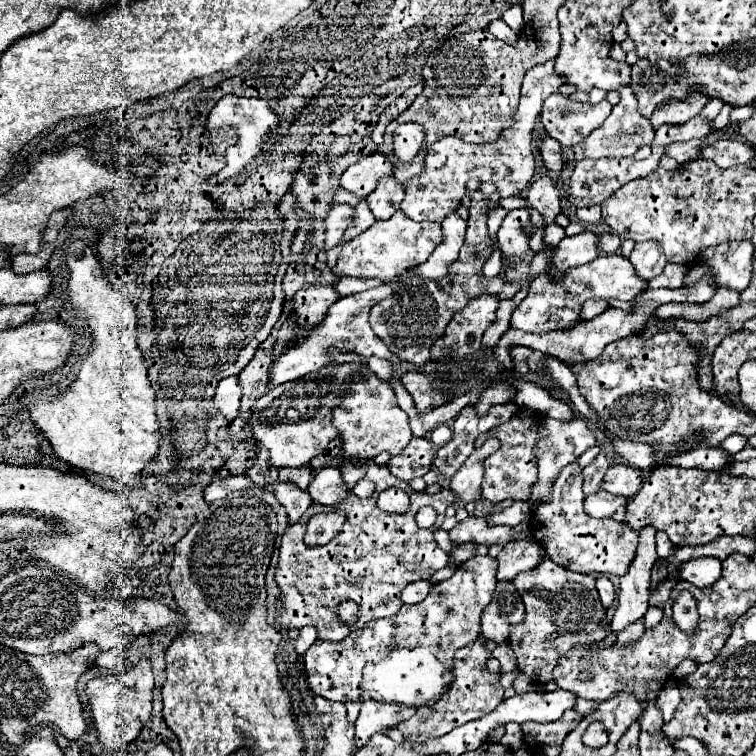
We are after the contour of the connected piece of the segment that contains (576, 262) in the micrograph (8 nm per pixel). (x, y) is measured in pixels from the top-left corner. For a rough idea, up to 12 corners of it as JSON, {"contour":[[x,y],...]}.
{"contour":[[592,232],[566,236],[550,262],[552,280],[598,256]]}

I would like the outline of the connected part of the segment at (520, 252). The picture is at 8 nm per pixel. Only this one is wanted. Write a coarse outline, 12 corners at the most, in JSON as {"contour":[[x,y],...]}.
{"contour":[[512,210],[498,230],[508,282],[528,286],[528,210]]}

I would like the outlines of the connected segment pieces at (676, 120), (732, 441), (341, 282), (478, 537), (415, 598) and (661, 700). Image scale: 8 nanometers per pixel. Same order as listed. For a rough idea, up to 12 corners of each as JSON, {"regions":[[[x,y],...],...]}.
{"regions":[[[692,94],[684,102],[660,104],[650,124],[684,124],[698,116],[708,98]],[[734,434],[722,442],[728,454],[740,452],[748,438]],[[338,278],[334,288],[342,294],[356,294],[372,286],[380,286],[380,280]],[[468,516],[450,538],[454,544],[504,544],[516,534],[508,526],[488,526]],[[428,580],[408,584],[404,604],[418,604],[430,592]],[[666,686],[658,694],[658,706],[668,722],[680,704],[680,690]]]}

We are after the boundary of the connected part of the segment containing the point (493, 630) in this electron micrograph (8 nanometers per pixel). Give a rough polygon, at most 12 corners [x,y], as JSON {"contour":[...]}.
{"contour":[[498,582],[482,636],[502,644],[510,626],[524,620],[512,582]]}

